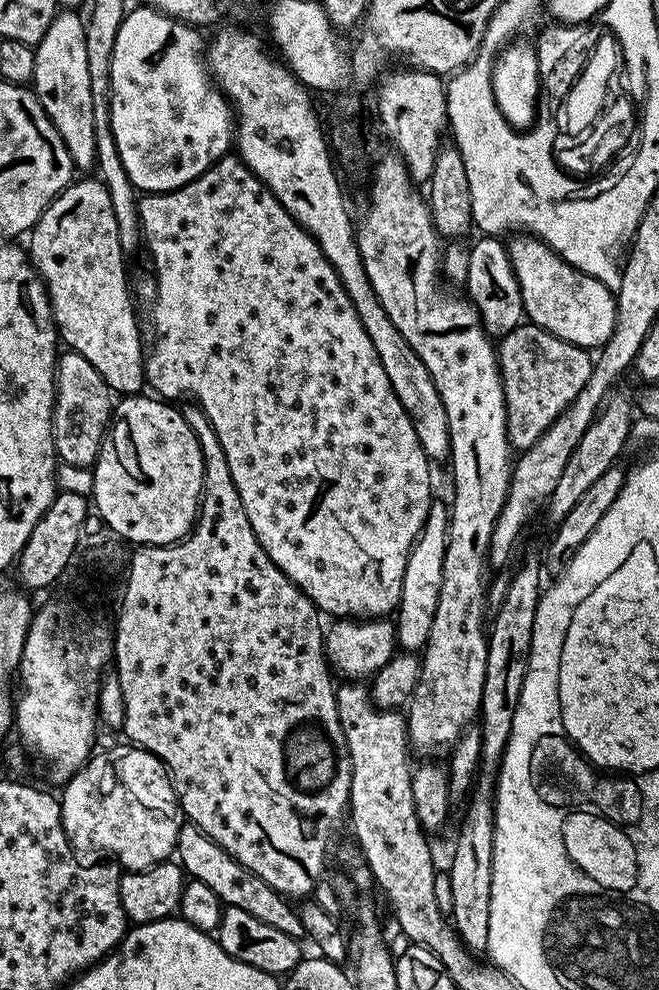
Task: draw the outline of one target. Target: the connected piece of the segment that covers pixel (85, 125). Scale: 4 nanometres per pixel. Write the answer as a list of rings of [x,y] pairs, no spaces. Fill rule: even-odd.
[[[60,10],[53,16],[46,34],[35,45],[36,61],[31,87],[34,89],[38,102],[44,107],[48,121],[56,128],[66,146],[69,157],[77,169],[92,168],[96,164],[96,148],[93,114],[91,113],[90,75],[87,70],[85,21],[76,17],[72,10]]]

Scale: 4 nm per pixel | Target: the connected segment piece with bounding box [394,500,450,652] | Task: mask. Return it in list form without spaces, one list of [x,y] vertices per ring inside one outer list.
[[[440,500],[433,501],[416,540],[413,541],[411,552],[406,562],[402,580],[402,594],[399,606],[394,614],[397,645],[403,651],[418,652],[427,644],[431,623],[438,606],[438,595],[442,586],[442,558],[448,539],[449,507]]]

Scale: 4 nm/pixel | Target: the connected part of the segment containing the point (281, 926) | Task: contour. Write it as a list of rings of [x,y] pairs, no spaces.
[[[188,822],[183,825],[177,836],[175,855],[180,867],[191,879],[206,882],[206,886],[210,886],[210,890],[218,894],[221,905],[246,910],[246,914],[254,914],[254,918],[262,918],[262,922],[291,936],[300,938],[305,935],[299,911],[295,907],[291,908],[288,905],[291,903],[279,892],[275,892],[269,884],[262,882],[258,874],[254,874],[249,868],[243,868],[230,853],[222,850],[222,846],[215,844],[195,824]]]

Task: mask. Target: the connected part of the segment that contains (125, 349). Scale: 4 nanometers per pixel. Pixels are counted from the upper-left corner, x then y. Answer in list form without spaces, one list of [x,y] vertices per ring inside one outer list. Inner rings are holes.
[[[99,179],[78,180],[69,183],[41,214],[27,237],[26,255],[47,291],[52,322],[56,325],[59,339],[63,343],[65,340],[71,351],[82,354],[82,358],[86,358],[86,362],[90,362],[90,366],[102,374],[113,393],[136,394],[146,384],[144,356],[142,348],[140,352],[140,332],[136,326],[136,316],[132,313],[132,300],[128,297],[128,276],[124,273],[126,253],[120,248],[111,196],[107,186]]]

